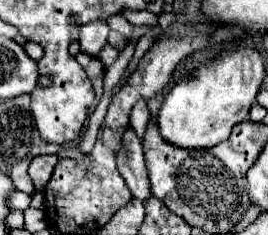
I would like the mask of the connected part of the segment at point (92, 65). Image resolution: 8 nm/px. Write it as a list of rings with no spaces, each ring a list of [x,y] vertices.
[[[79,53],[77,61],[79,61],[79,65],[83,65],[83,69],[87,71],[87,77],[91,79],[91,83],[95,87],[95,103],[97,103],[99,97],[101,97],[101,89],[103,89],[103,71],[105,71],[105,67],[97,57],[87,57],[85,53]]]

